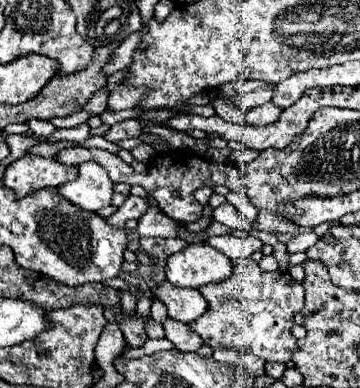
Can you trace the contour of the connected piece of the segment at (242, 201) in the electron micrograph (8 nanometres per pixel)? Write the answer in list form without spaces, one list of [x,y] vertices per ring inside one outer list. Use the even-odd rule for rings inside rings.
[[[227,193],[227,201],[231,201],[233,205],[237,205],[237,211],[239,215],[247,221],[247,223],[253,223],[257,219],[257,209],[249,203],[249,199],[245,195],[235,195],[235,193]]]

